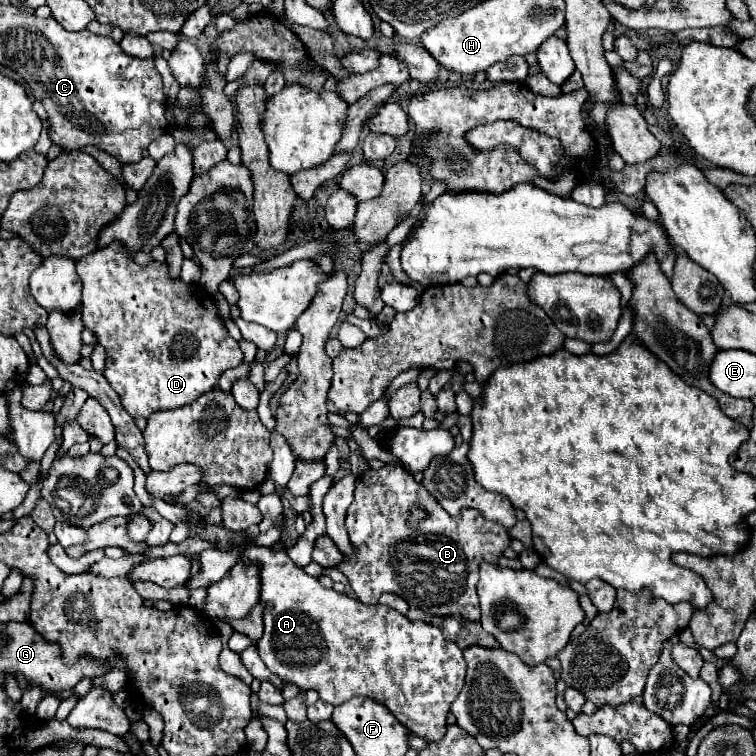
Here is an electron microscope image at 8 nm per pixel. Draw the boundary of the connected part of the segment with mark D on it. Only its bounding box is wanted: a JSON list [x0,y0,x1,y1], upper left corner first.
[76,245,244,417]

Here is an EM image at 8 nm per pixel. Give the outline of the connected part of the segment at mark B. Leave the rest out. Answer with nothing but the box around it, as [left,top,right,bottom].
[338,463,512,621]

